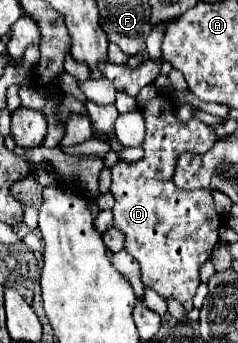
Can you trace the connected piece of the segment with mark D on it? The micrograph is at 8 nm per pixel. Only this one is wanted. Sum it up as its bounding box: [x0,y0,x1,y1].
[110,94,222,304]

